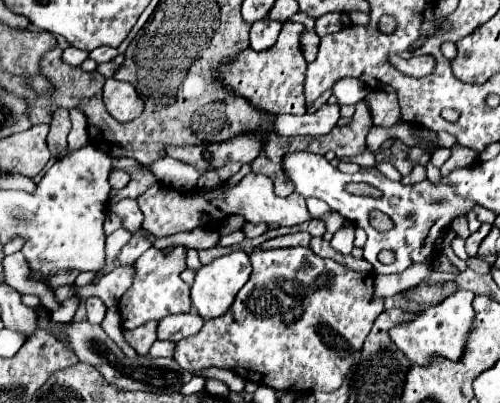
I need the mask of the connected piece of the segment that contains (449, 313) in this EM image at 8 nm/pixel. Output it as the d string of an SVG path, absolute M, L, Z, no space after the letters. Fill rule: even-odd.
M457 291L449 295L445 301L429 307L425 313L419 313L415 321L397 325L391 329L391 339L399 349L417 365L429 365L431 359L443 357L449 361L459 361L465 351L467 335L473 329L475 311L473 311L473 293L471 291Z

